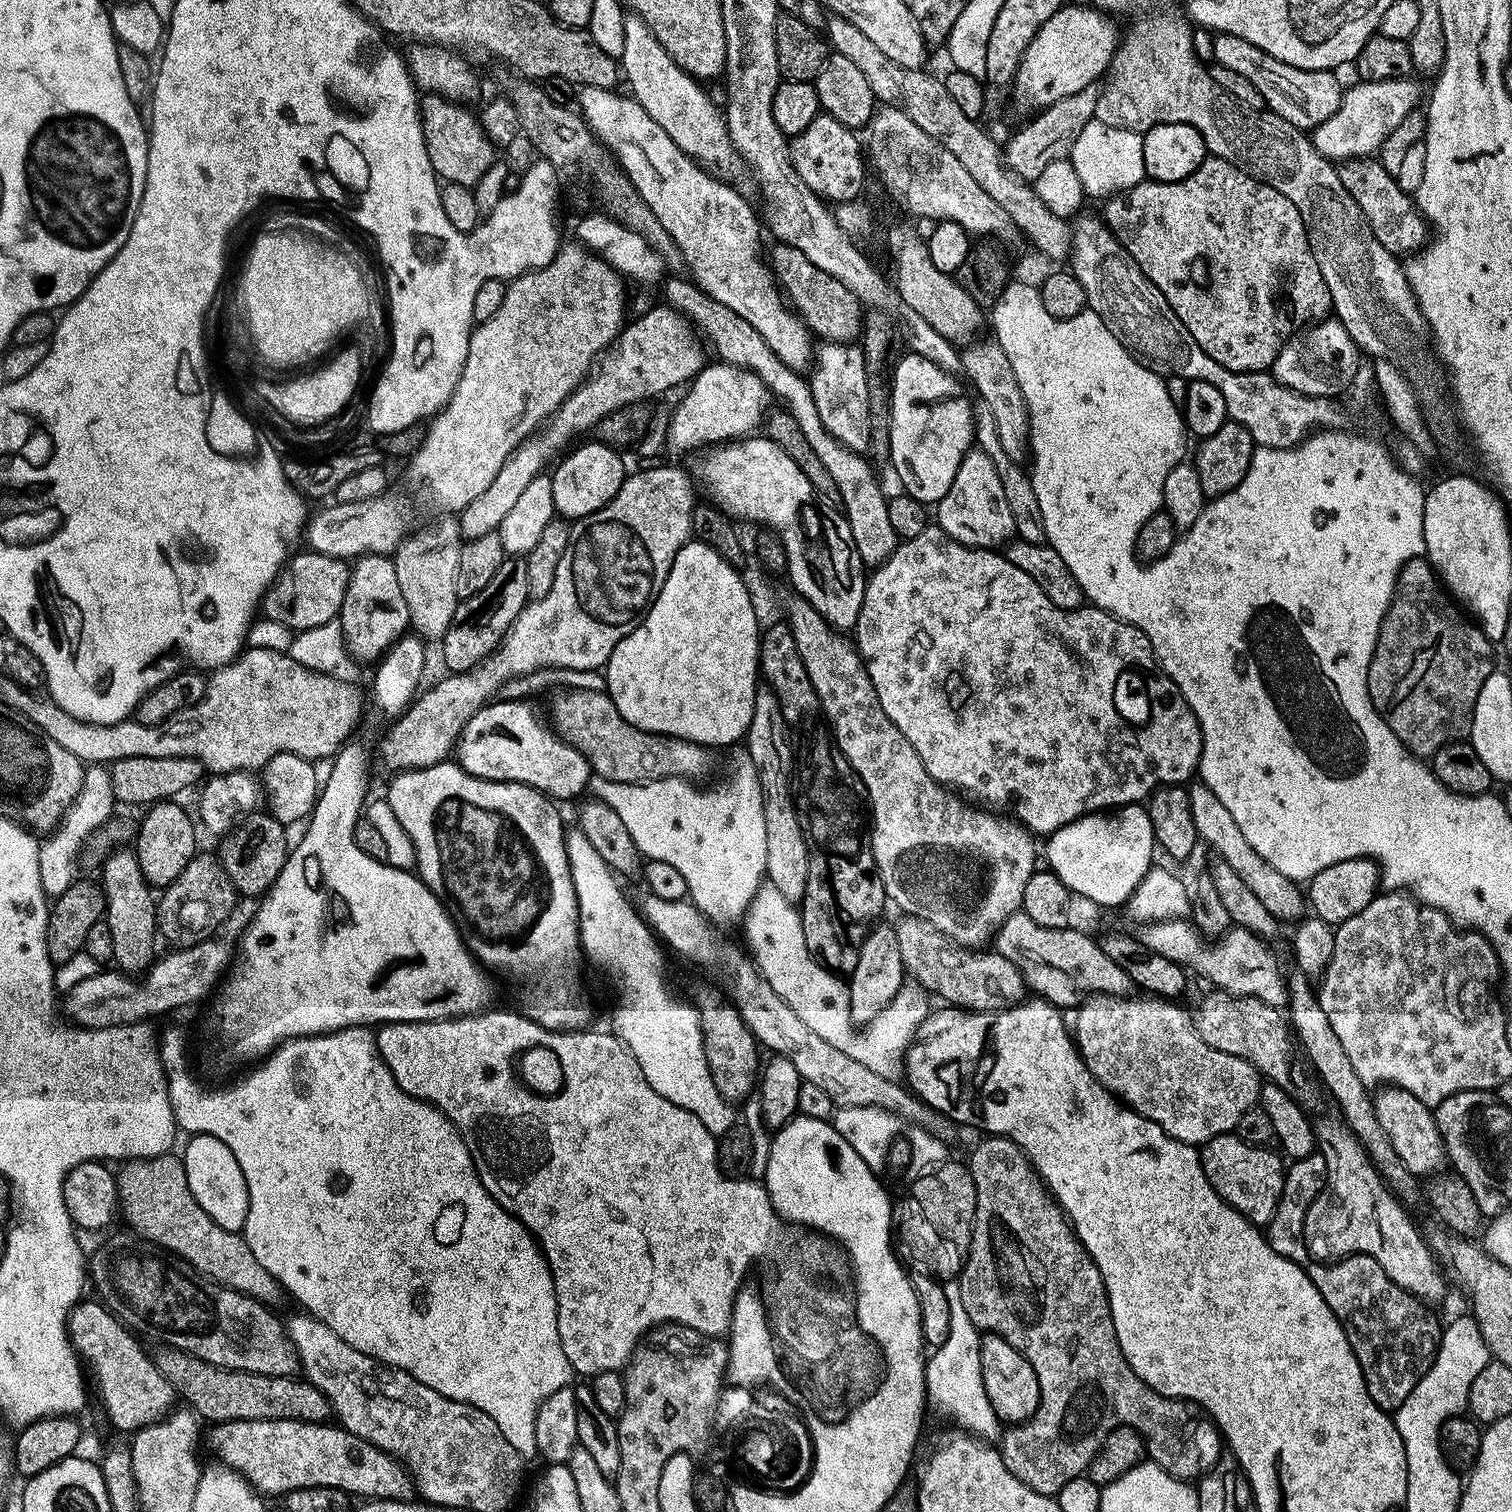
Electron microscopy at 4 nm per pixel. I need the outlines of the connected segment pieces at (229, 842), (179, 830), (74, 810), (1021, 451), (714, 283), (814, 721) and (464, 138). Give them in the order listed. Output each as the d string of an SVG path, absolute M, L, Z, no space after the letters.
M257 810L247 813L236 827L219 841L220 861L230 882L241 897L263 897L278 878L278 874L282 874L282 866L288 861L290 851L288 832L289 829L267 811Z
M162 800L158 804L151 805L151 807L149 807L147 811L145 811L148 813L146 813L145 816L142 817L140 820L140 828L138 824L138 827L135 829L134 832L134 851L136 853L136 857L138 858L138 866L142 866L142 874L146 878L146 882L148 883L148 885L156 890L163 890L167 888L169 884L172 884L174 882L174 878L178 878L178 874L182 874L182 870L186 870L186 866L190 861L193 860L193 858L196 856L198 851L198 845L196 845L197 825L194 823L194 820L193 820L194 825L192 825L192 820L190 817L188 817L187 810L184 809L182 805L176 803L180 803L180 802L173 802L172 800Z
M88 766L84 769L82 786L74 802L64 811L60 823L40 840L38 874L42 878L45 897L55 898L63 894L77 879L76 859L82 856L92 835L113 819L112 807L117 807L112 785L112 773L104 766Z
M991 339L983 340L969 343L961 351L963 375L968 376L969 385L972 383L976 387L975 395L978 399L990 406L990 414L994 414L994 422L998 426L998 439L1002 442L1006 454L1010 454L1010 458L1023 461L1030 448L1026 402L1022 398L1018 378L1014 378L1014 366L1010 366L1010 358L1006 358L999 344Z
M581 87L578 92L578 100L580 96L578 112L583 117L585 123L591 128L593 135L596 136L604 148L619 162L621 169L628 175L629 180L631 180L643 202L654 212L656 218L662 223L663 228L665 228L668 234L670 234L670 237L673 238L678 246L678 250L681 251L687 271L689 273L692 271L690 276L696 287L702 289L710 298L722 302L722 306L734 310L734 314L738 314L738 318L746 318L746 322L750 322L750 326L754 326L754 330L758 330L758 334L762 334L762 338L766 338L766 346L770 346L770 350L774 350L774 354L778 354L778 358L782 358L782 362L786 362L786 366L790 366L795 372L803 373L814 360L814 343L812 344L814 336L813 333L808 331L808 327L804 324L803 320L801 320L790 307L780 285L776 282L771 267L766 263L765 257L764 260L760 257L761 217L760 220L756 217L755 212L752 210L751 206L744 201L743 196L732 189L733 185L731 183L721 180L719 176L713 174L711 171L705 170L701 165L697 164L691 156L686 155L678 144L674 142L674 138L670 138L670 134L666 134L666 130L662 130L662 126L658 126L658 122L654 122L654 118L650 118L650 114L646 114L646 110L642 110L642 106L635 98L628 94L619 96L618 93L619 91L610 88Z
M779 622L772 629L765 631L760 637L760 667L762 680L767 687L774 690L774 694L778 698L778 702L782 706L782 714L786 718L789 729L791 729L792 738L792 766L794 769L794 799L796 802L796 813L798 814L798 822L802 826L802 834L806 838L806 846L808 847L808 857L810 858L810 870L808 871L808 881L806 882L806 894L804 899L800 901L798 907L800 910L800 921L802 922L802 934L806 938L806 946L810 950L813 958L820 961L829 972L837 974L850 974L854 970L854 966L858 966L858 954L860 953L860 944L867 938L874 922L881 919L880 911L886 905L886 897L884 895L884 887L882 886L882 878L876 869L874 862L874 854L872 853L870 844L870 836L866 829L870 824L870 805L864 790L864 783L858 778L856 771L850 766L850 762L842 754L842 750L836 744L836 738L832 735L827 720L824 719L824 711L820 709L820 699L814 690L814 686L810 682L810 674L806 674L806 666L802 666L802 658L798 658L798 646L794 646L794 634L790 634L787 623Z
M435 94L421 95L419 102L422 138L437 177L450 184L475 189L476 183L491 170L497 152L492 139L482 130L477 113L463 103Z

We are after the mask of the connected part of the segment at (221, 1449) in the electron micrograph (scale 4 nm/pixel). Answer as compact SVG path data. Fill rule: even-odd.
M225 1420L213 1423L209 1428L212 1429L209 1432L207 1429L206 1444L216 1451L220 1459L217 1461L231 1466L265 1497L283 1497L299 1488L337 1488L353 1497L362 1496L360 1498L365 1501L413 1499L412 1474L396 1457L335 1423Z

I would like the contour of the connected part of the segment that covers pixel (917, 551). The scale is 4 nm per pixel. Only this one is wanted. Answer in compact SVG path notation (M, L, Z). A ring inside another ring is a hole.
M938 526L924 528L918 538L897 543L894 554L890 554L884 564L871 569L864 585L862 610L856 619L854 643L864 660L864 669L870 674L878 702L882 702L882 710L886 710L886 718L890 718L890 722L902 730L910 746L918 750L918 758L922 758L922 766L926 766L929 774L939 784L973 801L988 806L1008 804L1013 812L1009 813L1033 834L1057 832L1079 816L1115 810L1126 804L1140 804L1147 801L1157 788L1169 784L1184 786L1197 775L1202 758L1202 730L1198 718L1194 718L1192 708L1176 689L1176 683L1157 662L1150 638L1146 638L1141 628L1095 606L1072 611L1059 609L1050 602L1034 578L1014 566L1004 554L972 548L950 538Z

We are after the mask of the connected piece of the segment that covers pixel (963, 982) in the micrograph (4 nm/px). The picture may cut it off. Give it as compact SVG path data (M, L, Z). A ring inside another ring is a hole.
M901 915L899 919L894 927L905 973L933 997L941 996L948 1003L945 1005L959 1006L976 1014L995 1014L1025 999L1023 974L1000 952L964 948L918 918Z

